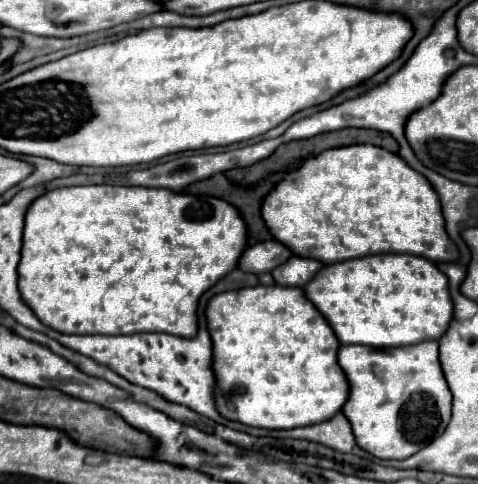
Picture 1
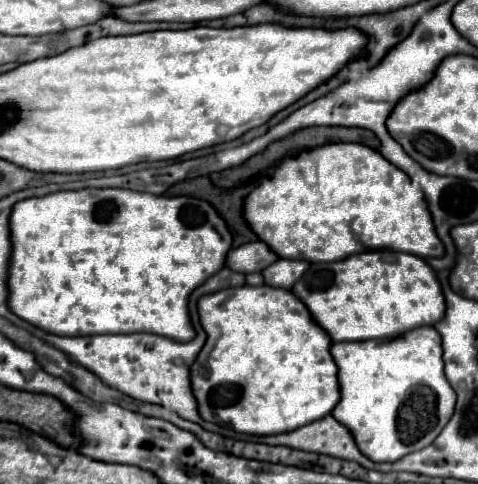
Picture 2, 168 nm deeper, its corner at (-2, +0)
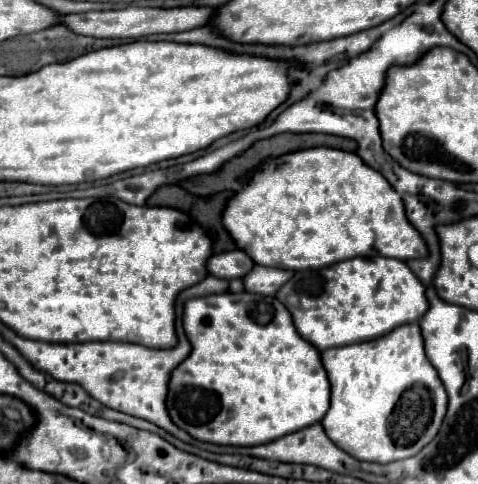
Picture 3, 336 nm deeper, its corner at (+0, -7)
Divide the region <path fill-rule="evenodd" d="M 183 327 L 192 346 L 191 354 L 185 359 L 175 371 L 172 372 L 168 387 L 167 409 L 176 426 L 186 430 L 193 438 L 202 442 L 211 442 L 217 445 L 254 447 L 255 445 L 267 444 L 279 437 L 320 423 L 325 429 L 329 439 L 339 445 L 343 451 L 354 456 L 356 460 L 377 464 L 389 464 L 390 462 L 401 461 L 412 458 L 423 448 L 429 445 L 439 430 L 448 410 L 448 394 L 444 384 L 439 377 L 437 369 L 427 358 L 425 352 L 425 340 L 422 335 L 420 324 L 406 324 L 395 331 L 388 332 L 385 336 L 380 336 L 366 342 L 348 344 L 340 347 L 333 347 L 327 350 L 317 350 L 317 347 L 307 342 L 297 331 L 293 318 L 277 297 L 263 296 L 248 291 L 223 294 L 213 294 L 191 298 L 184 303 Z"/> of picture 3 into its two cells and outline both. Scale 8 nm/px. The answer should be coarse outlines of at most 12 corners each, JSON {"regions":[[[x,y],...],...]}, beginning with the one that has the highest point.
{"regions":[[[277,297],[191,298],[176,426],[254,447],[321,423],[320,350]],[[420,324],[320,351],[356,460],[429,445],[448,394]]]}

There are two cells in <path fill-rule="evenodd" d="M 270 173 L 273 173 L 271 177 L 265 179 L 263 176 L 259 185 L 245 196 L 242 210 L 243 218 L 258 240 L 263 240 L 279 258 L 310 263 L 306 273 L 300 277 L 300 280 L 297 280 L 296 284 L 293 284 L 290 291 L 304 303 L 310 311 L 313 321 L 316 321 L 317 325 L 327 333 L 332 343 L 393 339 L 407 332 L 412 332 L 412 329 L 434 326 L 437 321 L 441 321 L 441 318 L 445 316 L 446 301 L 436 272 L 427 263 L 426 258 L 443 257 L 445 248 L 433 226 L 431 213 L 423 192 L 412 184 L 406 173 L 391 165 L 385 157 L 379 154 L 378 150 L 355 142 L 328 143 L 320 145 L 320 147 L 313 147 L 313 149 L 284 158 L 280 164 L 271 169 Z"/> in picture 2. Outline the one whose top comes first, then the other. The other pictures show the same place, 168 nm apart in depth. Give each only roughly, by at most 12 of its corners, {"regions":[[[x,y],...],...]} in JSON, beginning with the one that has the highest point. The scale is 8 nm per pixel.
{"regions":[[[378,150],[284,158],[242,214],[279,258],[441,258],[423,192]],[[426,259],[312,263],[290,290],[332,343],[434,326]]]}

